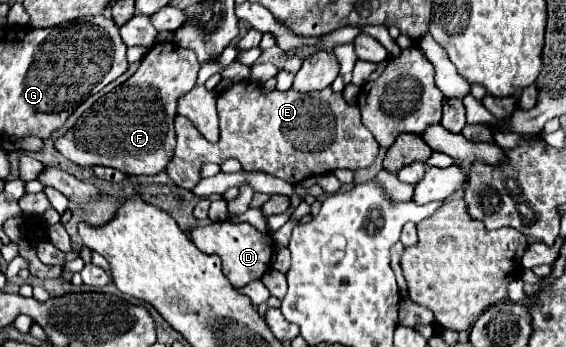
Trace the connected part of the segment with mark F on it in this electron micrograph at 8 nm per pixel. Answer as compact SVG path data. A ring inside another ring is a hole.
M156 44L144 56L140 68L134 76L130 76L122 86L114 88L114 92L106 94L98 100L90 110L86 110L78 122L54 142L54 148L78 166L110 166L124 174L158 174L170 162L174 148L176 148L176 132L174 132L174 118L176 118L176 102L182 94L186 94L194 84L200 70L198 58L176 44Z

